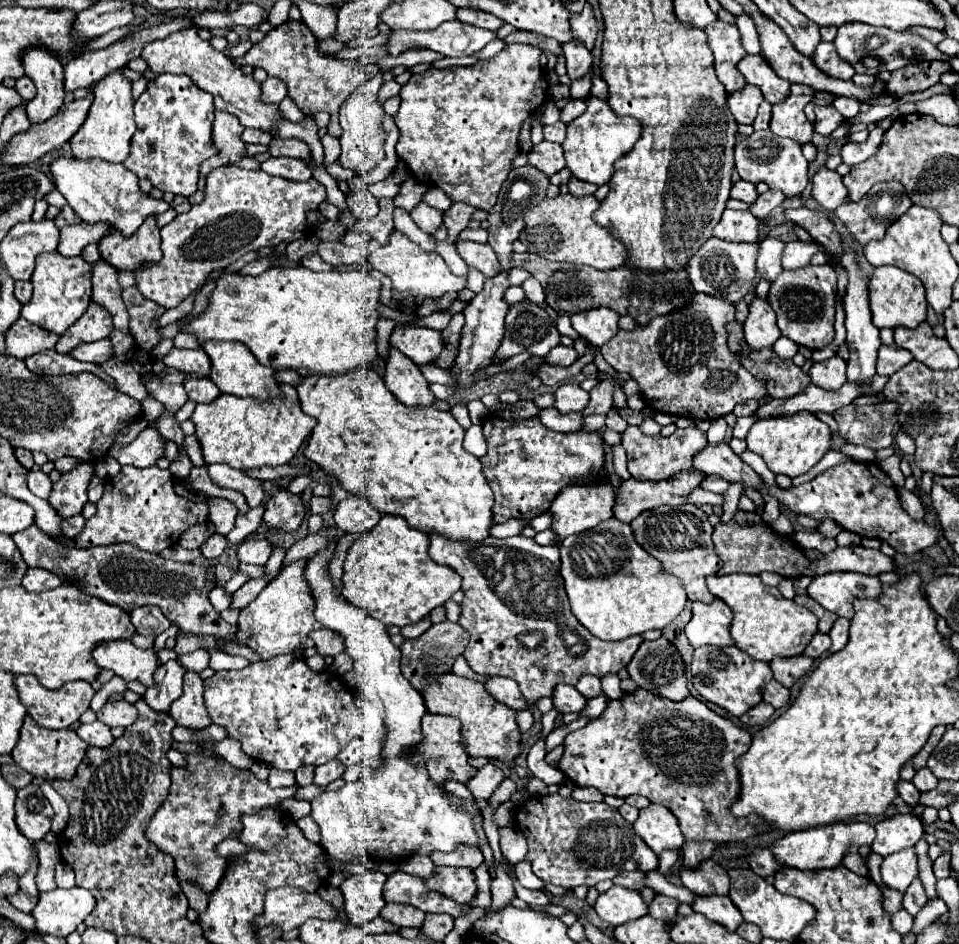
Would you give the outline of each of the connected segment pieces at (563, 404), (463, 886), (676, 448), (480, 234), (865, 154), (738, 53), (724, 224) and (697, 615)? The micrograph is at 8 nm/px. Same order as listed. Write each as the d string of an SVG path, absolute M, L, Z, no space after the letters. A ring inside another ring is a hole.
M566 383L560 385L554 391L554 407L562 413L572 413L572 411L582 411L588 405L588 393L580 389L576 383Z
M434 867L432 877L424 879L424 883L430 891L436 891L464 907L470 907L478 893L476 875L468 867Z
M628 427L622 433L622 447L628 455L628 471L638 481L662 481L680 471L692 471L692 459L706 447L706 435L696 427L676 429L670 437L644 435L636 427Z
M464 229L460 235L458 235L458 241L474 241L478 243L487 242L487 230L486 229Z
M874 127L868 135L868 139L864 143L846 143L840 151L840 157L842 157L842 163L846 165L856 165L856 163L862 163L866 161L868 157L872 157L876 153L876 147L880 145L882 141L882 135L884 135L884 129L882 127Z
M716 21L712 27L706 27L708 45L714 53L714 69L718 79L724 83L726 91L738 91L746 85L742 75L736 71L736 63L746 55L740 45L740 33L736 25Z
M724 209L714 235L726 241L758 241L758 219L750 211Z
M714 597L712 603L694 601L692 619L686 625L686 637L692 643L692 647L726 647L732 645L732 639L728 635L728 623L732 623L732 611L722 599Z

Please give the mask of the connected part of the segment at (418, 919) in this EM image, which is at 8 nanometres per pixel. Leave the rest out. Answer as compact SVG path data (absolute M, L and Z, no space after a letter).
M386 903L384 909L380 911L380 917L398 925L398 927L422 927L424 921L424 911L404 905L404 903Z

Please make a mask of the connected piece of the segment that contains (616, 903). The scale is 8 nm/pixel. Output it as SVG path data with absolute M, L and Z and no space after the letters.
M614 885L606 893L602 893L596 901L596 913L608 925L622 925L630 919L638 919L648 913L646 903L642 901L638 891L628 891L626 887Z

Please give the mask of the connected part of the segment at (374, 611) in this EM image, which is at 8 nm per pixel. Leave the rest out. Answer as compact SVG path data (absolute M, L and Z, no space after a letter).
M382 515L378 525L356 539L348 549L342 575L342 595L384 625L404 627L424 619L432 609L444 605L462 585L462 577L454 569L430 559L428 547L428 535L412 531L404 517Z

